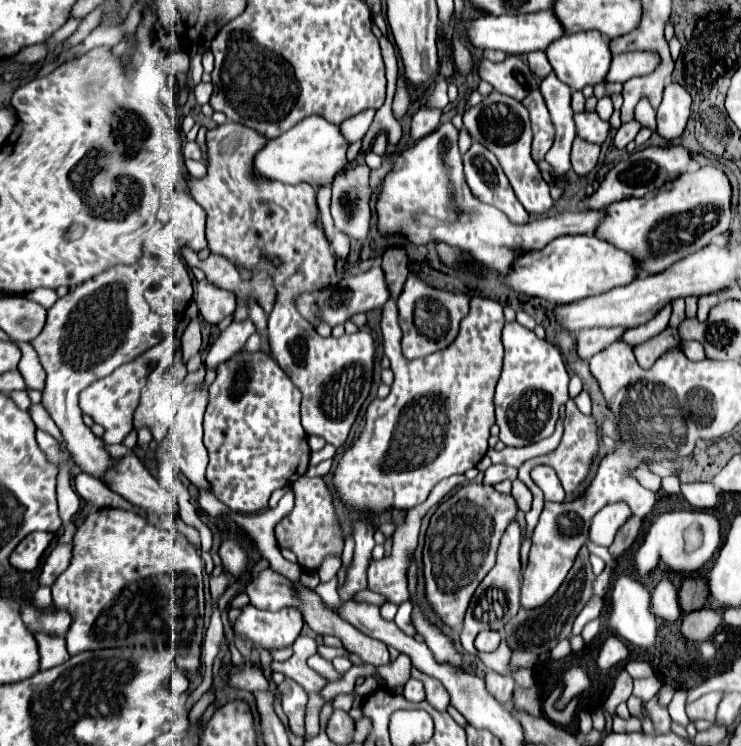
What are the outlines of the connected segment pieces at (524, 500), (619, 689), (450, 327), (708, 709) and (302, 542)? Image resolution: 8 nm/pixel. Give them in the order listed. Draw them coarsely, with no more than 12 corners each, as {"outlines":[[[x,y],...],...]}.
{"outlines":[[[520,479],[512,481],[512,497],[520,511],[532,507],[532,493]],[[624,669],[606,701],[606,709],[614,717],[618,703],[632,695],[632,677]],[[410,275],[398,297],[402,353],[448,347],[470,297]],[[720,693],[696,699],[686,707],[688,719],[714,721]],[[324,479],[292,483],[296,507],[278,547],[306,573],[342,557],[344,533]]]}

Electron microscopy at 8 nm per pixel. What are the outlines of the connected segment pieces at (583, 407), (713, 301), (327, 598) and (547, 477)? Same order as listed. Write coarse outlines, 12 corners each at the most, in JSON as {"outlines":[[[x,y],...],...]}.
{"outlines":[[[583,390],[573,399],[579,410],[585,415],[592,412],[591,398]],[[718,295],[698,299],[698,321],[706,321],[708,311],[718,305]],[[337,576],[320,583],[314,590],[330,607],[341,600],[337,592]],[[532,469],[546,501],[564,501],[554,469]]]}

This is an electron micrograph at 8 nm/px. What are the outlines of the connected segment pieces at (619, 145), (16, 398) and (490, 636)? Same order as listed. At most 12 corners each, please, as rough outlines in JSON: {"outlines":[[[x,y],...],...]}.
{"outlines":[[[638,121],[622,123],[614,147],[624,149],[640,131]],[[12,391],[8,396],[20,409],[29,412],[32,403],[27,391]],[[480,631],[478,651],[496,651],[500,645],[498,631]]]}

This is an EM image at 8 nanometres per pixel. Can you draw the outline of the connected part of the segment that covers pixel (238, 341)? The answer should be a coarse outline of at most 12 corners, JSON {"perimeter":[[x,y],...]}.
{"perimeter":[[232,322],[211,344],[205,367],[216,368],[244,347],[256,327]]}

